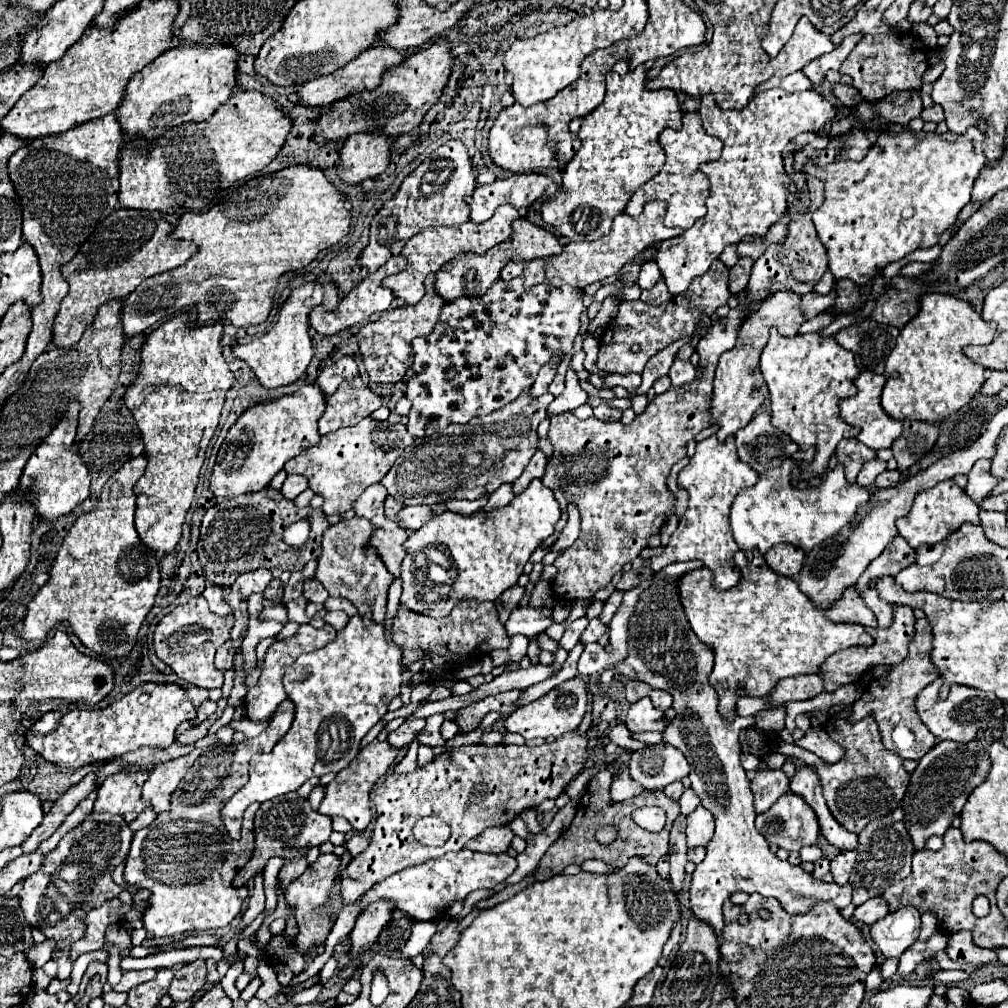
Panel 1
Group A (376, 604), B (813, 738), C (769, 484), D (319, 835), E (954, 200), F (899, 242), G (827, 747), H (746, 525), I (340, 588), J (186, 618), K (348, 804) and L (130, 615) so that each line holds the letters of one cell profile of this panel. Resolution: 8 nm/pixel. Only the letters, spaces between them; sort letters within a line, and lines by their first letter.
A I
B G
C H
D
E F
J
K
L

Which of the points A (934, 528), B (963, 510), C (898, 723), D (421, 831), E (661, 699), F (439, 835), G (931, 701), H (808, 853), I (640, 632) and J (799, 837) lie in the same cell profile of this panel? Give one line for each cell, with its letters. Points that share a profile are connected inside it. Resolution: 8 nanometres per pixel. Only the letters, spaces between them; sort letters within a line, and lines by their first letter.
A B
C
D F
E
G
H
I
J

